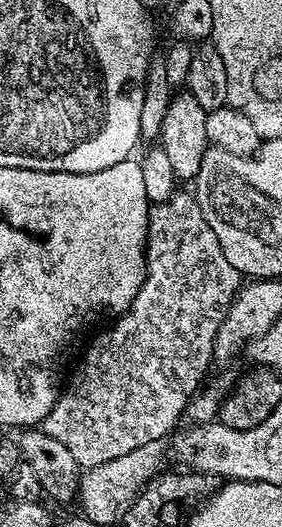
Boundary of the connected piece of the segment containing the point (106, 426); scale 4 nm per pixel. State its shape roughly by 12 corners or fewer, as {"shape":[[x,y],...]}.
{"shape":[[191,192],[44,432],[80,467],[183,420],[242,274]]}

